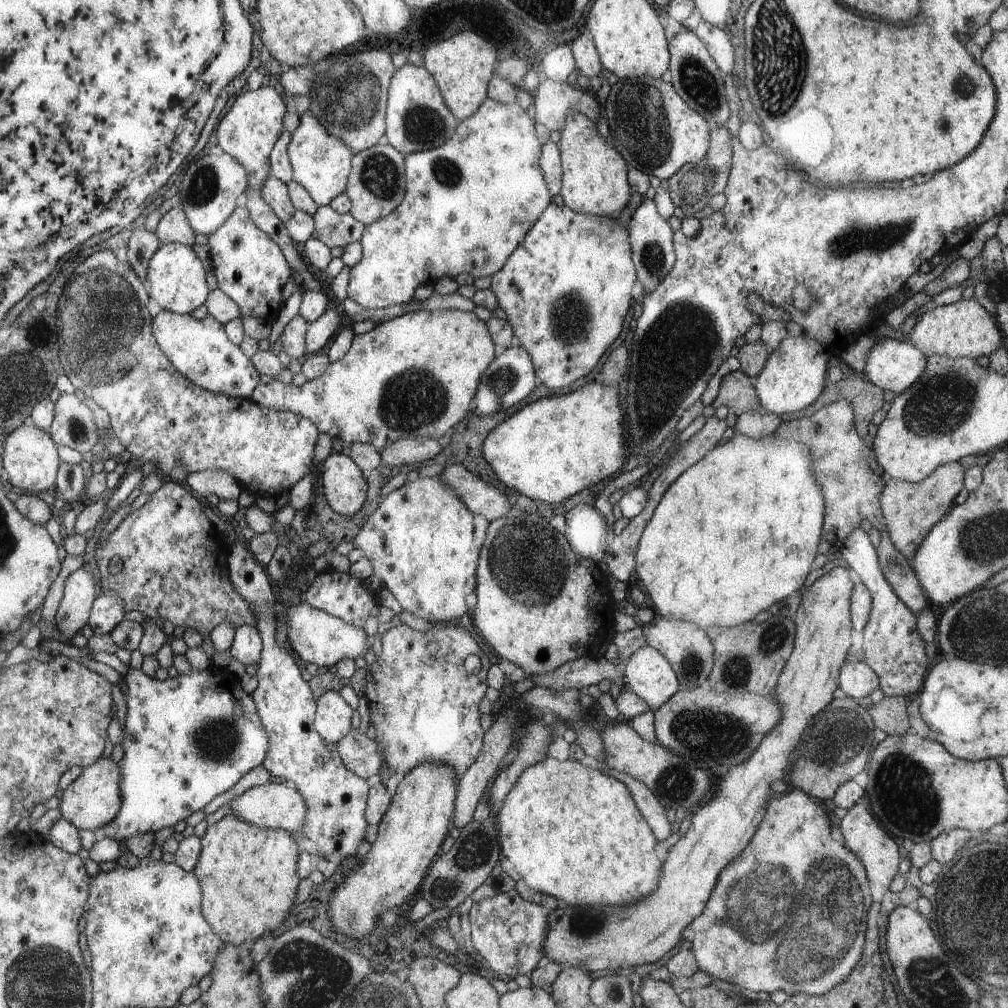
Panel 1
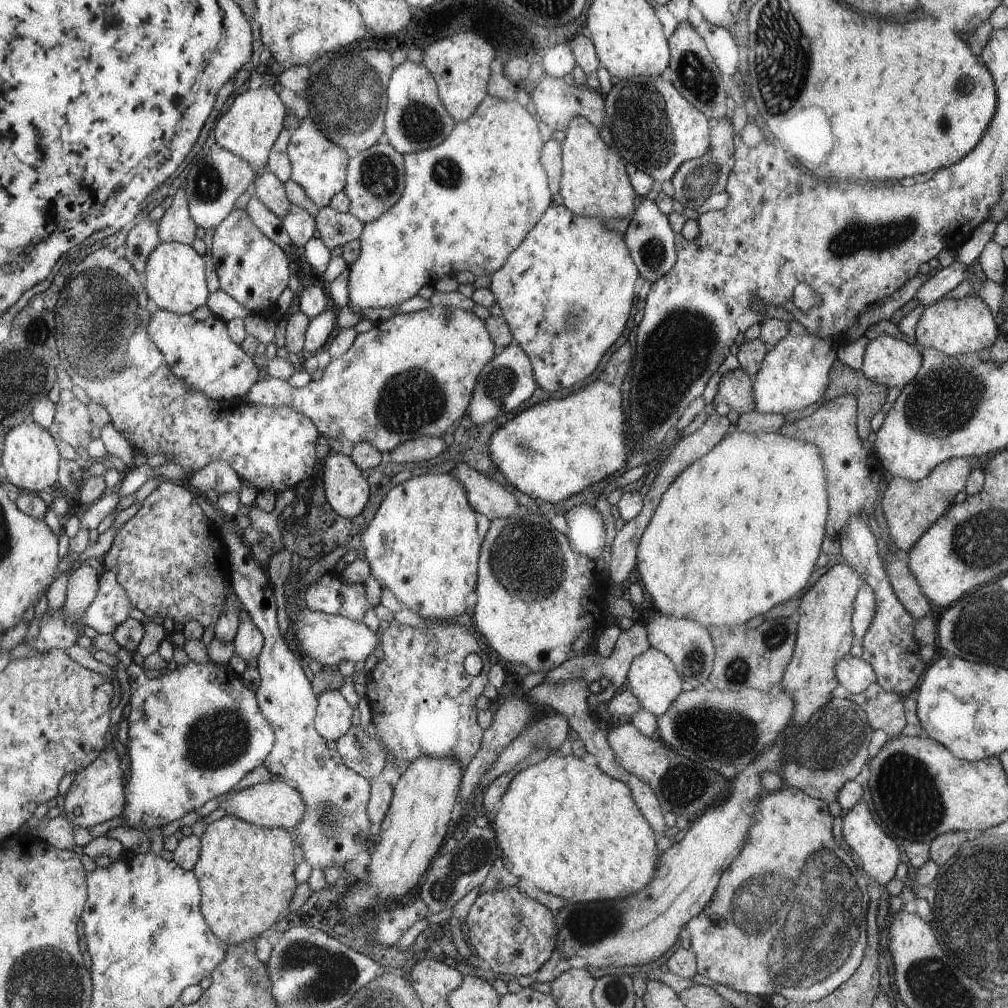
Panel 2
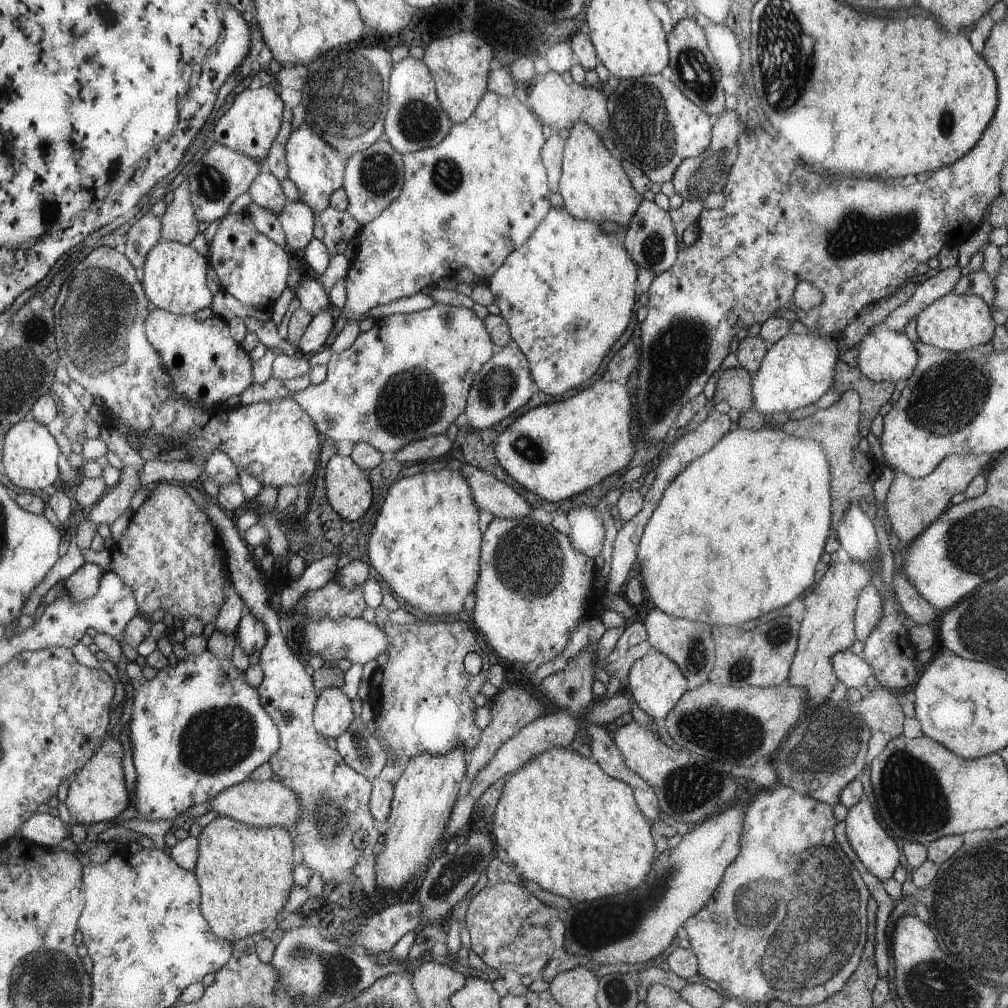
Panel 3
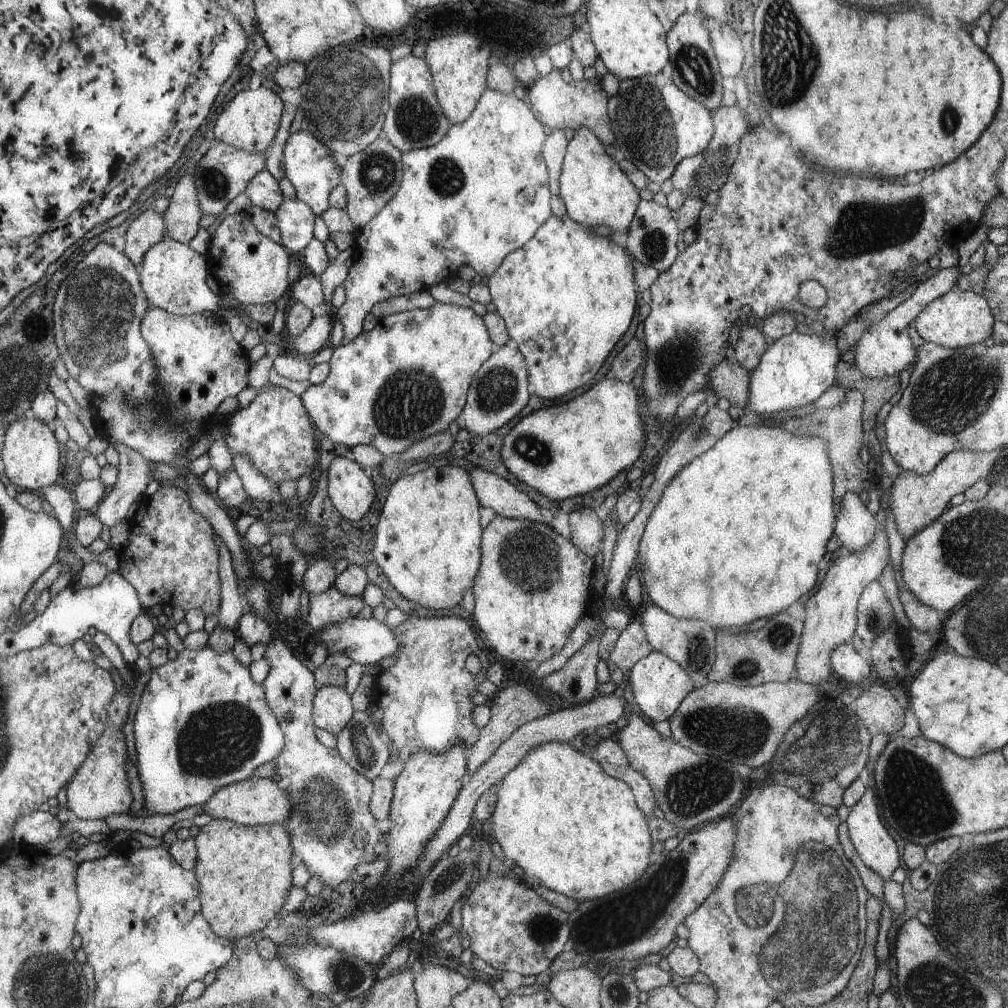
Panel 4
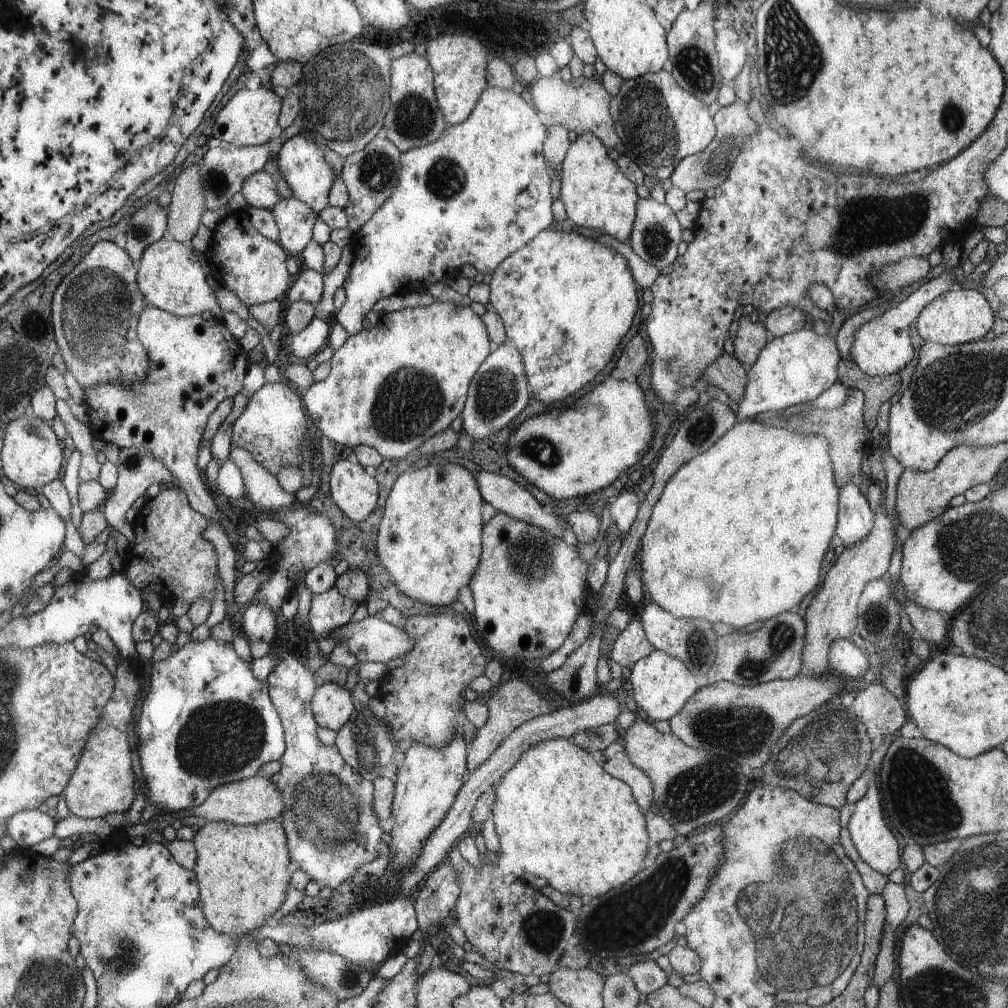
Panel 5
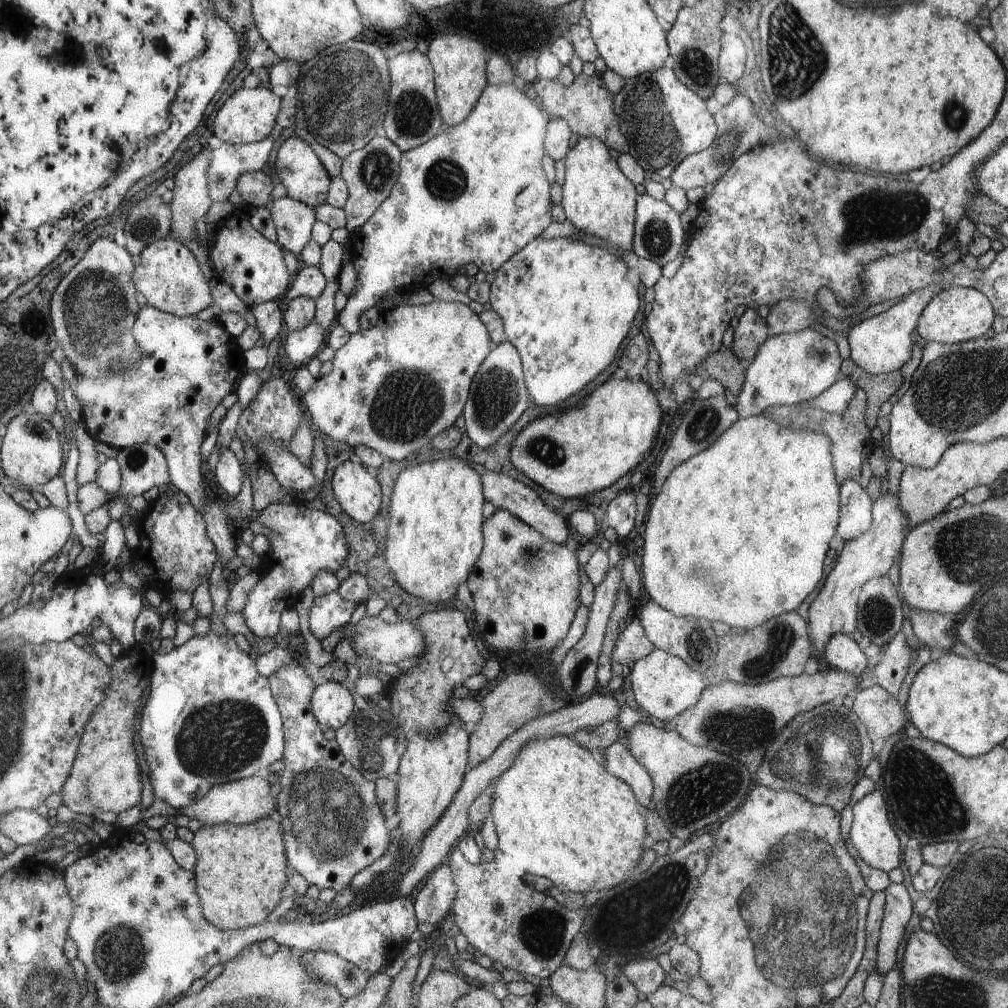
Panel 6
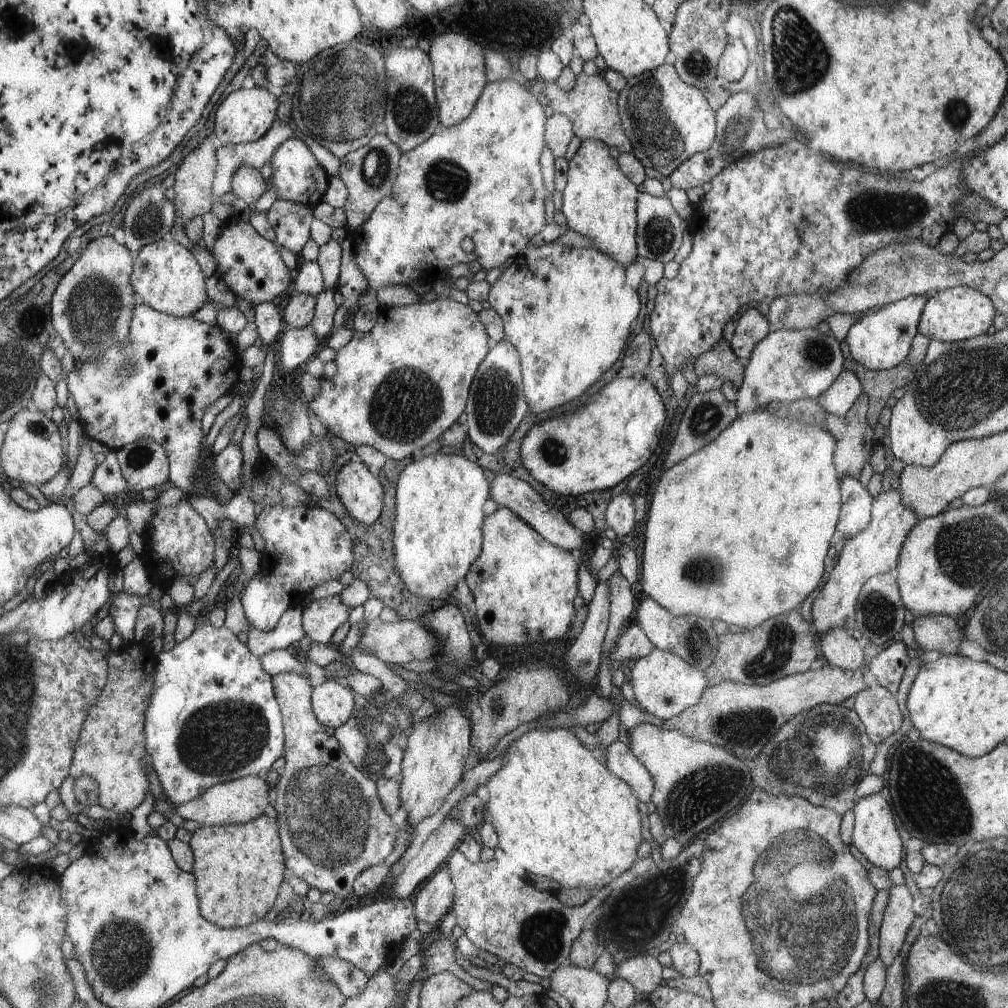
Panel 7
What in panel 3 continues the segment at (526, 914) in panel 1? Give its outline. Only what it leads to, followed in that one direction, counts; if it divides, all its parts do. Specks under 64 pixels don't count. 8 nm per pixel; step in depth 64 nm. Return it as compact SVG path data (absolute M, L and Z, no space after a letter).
M498 883L494 886L487 884L472 900L465 922L470 933L470 948L478 954L480 960L500 975L504 975L508 970L514 970L522 976L540 974L554 952L564 948L567 932L559 910L549 907L532 896L528 890L514 883Z

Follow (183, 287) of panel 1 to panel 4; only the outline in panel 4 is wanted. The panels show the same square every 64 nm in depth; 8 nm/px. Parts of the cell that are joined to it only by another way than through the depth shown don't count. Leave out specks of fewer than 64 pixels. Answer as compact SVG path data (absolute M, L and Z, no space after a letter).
M164 238L154 245L140 264L142 269L142 290L149 297L150 306L169 311L175 315L190 316L201 312L212 312L218 316L220 310L219 296L216 296L208 284L208 268L204 255L196 254L186 243Z

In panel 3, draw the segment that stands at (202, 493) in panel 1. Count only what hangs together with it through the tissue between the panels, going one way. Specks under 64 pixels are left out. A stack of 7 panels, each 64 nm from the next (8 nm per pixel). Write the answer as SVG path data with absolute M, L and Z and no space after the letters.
M214 451L205 462L203 473L194 483L201 489L205 480L212 480L220 487L238 483L238 468L232 459L223 451Z

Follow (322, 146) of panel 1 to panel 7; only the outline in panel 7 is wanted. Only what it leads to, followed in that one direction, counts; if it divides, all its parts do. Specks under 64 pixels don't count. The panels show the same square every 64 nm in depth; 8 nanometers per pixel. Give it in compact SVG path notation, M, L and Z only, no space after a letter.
M288 138L281 146L278 146L270 162L272 163L272 176L269 181L276 188L278 199L312 208L322 202L322 196L325 196L326 188L329 188L328 176L324 168L318 164L318 160L314 158L314 154L310 152L310 148L301 139Z

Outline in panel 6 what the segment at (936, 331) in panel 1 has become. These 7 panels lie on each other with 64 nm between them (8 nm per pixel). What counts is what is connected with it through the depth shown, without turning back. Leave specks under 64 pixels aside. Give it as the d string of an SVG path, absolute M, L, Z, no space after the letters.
M946 287L926 305L917 331L924 340L942 344L958 344L990 335L995 312L989 298L970 287Z

